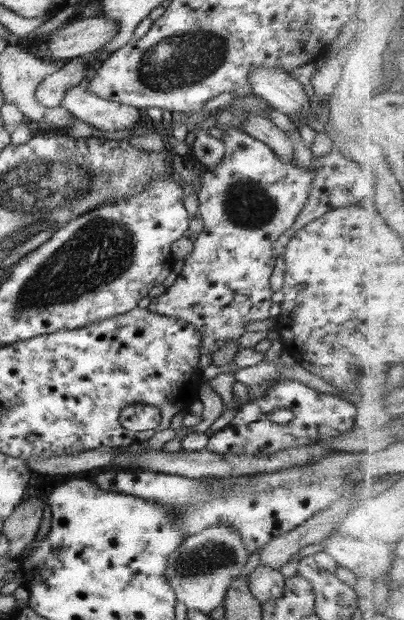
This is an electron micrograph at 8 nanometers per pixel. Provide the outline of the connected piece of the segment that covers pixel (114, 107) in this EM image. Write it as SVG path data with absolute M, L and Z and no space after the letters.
M84 81L67 91L59 106L67 108L77 119L103 131L125 131L141 123L143 113L140 109L99 97L87 91L85 84Z

